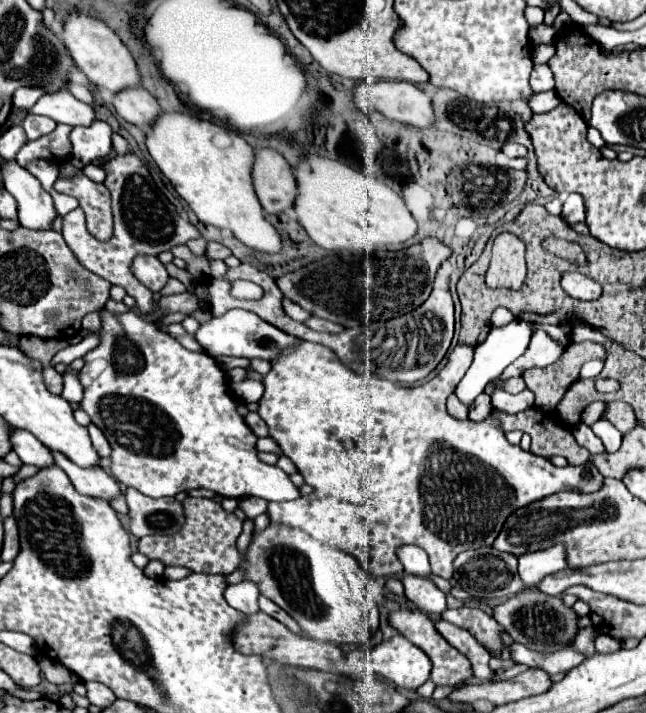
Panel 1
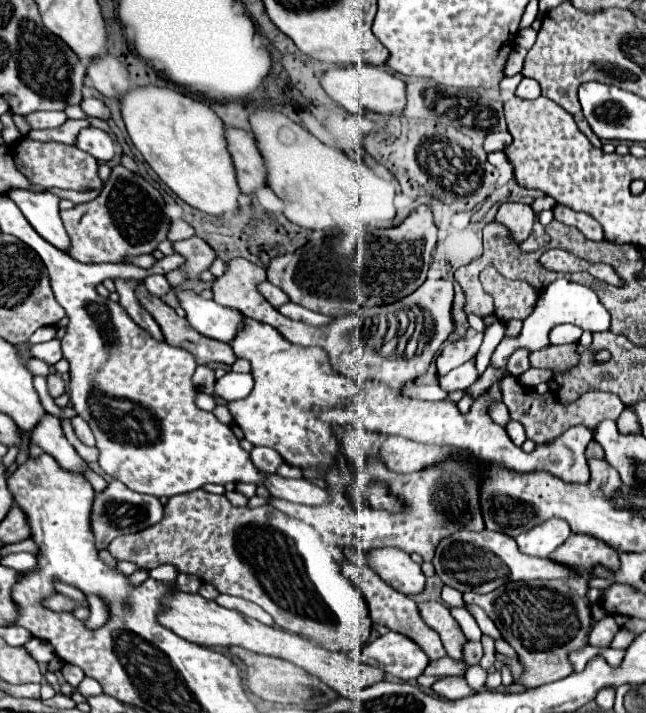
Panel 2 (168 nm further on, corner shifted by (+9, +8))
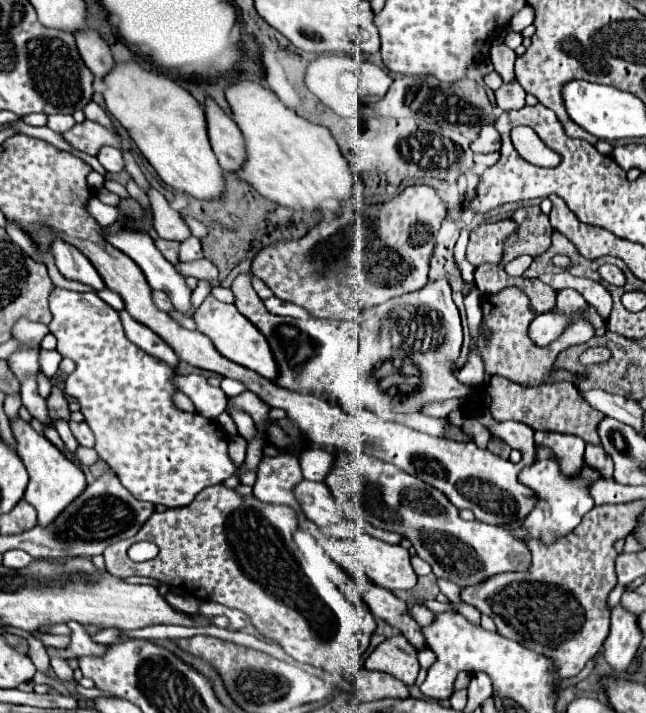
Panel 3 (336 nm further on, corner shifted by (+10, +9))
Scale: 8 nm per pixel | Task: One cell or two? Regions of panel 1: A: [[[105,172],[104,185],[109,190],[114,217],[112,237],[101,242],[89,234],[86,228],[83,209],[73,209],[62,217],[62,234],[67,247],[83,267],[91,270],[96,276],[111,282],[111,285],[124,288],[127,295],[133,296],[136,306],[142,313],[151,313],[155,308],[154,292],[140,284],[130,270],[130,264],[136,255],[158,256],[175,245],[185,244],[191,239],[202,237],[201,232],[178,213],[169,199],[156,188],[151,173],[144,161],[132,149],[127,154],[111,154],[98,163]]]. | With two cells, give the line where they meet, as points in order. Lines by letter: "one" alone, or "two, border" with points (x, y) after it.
A: one

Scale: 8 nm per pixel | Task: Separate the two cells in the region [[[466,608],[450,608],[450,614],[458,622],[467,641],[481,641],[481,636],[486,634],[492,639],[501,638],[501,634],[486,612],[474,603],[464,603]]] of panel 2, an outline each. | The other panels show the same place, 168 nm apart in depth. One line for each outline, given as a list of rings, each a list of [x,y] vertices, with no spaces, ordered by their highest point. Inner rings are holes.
[[[464,603],[464,606],[466,607],[466,610],[472,614],[483,634],[491,636],[494,640],[501,638],[498,628],[496,628],[492,619],[486,615],[486,612],[484,612],[480,606],[474,603]]]
[[[450,608],[450,614],[456,622],[458,622],[462,633],[464,634],[467,641],[481,641],[481,632],[478,623],[474,620],[474,617],[466,608]]]

